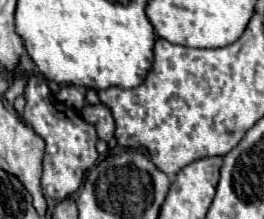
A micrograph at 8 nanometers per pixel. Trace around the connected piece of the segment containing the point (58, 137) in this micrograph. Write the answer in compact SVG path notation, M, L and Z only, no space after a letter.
M22 74L22 78L26 80L26 90L24 90L24 98L26 98L26 108L24 108L24 120L28 114L28 124L36 130L38 136L44 138L46 142L46 156L44 156L44 174L42 174L42 190L46 196L54 198L54 200L64 200L68 196L72 196L80 184L84 182L84 176L88 172L90 166L94 166L94 162L98 160L98 152L96 152L96 130L94 126L90 126L88 122L84 122L72 108L60 104L46 80L42 82L38 76L34 74Z

